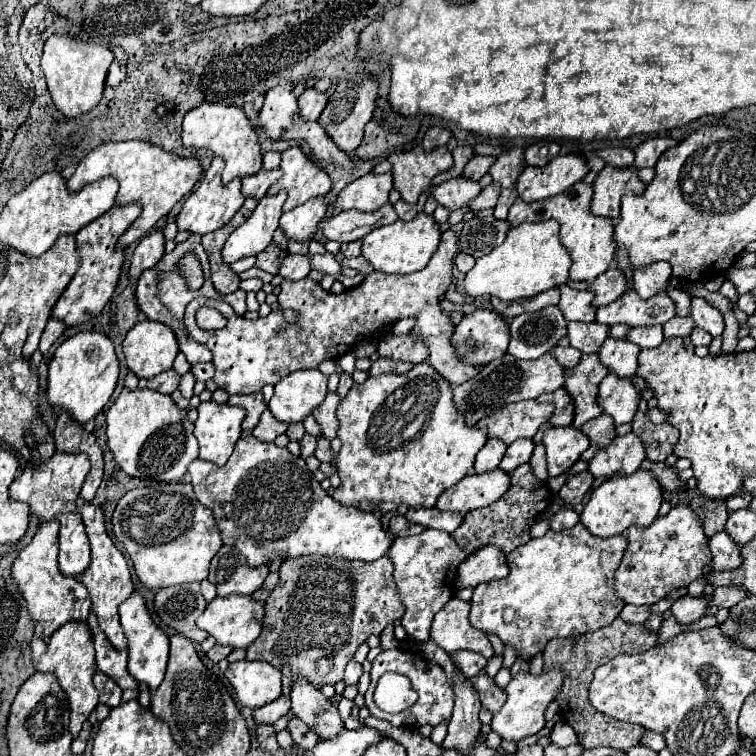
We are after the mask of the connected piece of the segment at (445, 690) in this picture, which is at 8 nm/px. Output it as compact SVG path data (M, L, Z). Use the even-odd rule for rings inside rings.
M397 647L397 649L385 649L385 651L381 651L371 665L373 665L373 669L371 669L371 685L369 685L367 693L365 693L365 705L369 707L369 711L371 711L373 717L385 719L385 721L389 721L389 723L395 725L395 727L421 727L421 725L425 725L425 723L429 723L429 725L439 725L441 721L449 719L449 715L451 715L451 711L453 711L453 689L451 689L451 685L447 683L445 673L443 673L443 669L441 669L439 665L435 665L435 663L431 663L431 661L427 661L427 659L421 659L419 655L413 655L413 653L409 653L409 651L405 651L405 649L399 649L399 647ZM387 671L407 675L407 679L411 681L411 687L413 687L413 689L417 691L417 695L419 695L419 699L417 699L415 705L411 705L409 709L405 709L405 711L401 711L401 713L397 713L397 715L385 713L385 711L381 711L381 709L373 703L373 687L377 685L377 679L379 679L383 673L387 673Z

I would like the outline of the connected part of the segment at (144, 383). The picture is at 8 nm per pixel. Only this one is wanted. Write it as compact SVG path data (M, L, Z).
M169 369L169 371L163 371L155 377L147 377L147 379L139 379L139 387L141 389L153 389L153 391L159 391L159 393L171 393L179 387L179 375Z

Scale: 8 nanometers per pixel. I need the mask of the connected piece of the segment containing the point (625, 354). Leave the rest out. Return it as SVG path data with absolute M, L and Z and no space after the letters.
M607 339L601 345L599 359L617 377L633 377L637 373L637 357L639 347L625 339Z

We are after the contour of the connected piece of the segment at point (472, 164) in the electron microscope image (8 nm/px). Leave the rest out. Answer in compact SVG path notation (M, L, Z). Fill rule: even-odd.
M475 155L475 157L467 163L467 167L465 167L465 171L463 171L463 177L465 177L465 179L479 181L483 175L487 175L487 171L489 171L489 167L491 167L493 163L495 163L495 157Z

